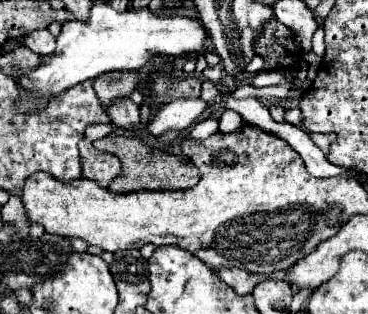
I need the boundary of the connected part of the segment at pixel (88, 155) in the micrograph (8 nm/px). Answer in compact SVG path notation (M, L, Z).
M88 138L80 142L78 150L80 150L82 176L94 180L102 188L108 188L110 182L120 174L120 160L110 152L96 150Z

